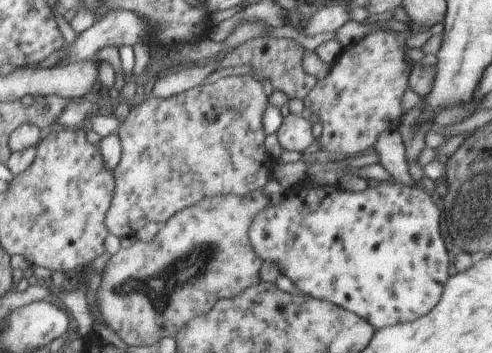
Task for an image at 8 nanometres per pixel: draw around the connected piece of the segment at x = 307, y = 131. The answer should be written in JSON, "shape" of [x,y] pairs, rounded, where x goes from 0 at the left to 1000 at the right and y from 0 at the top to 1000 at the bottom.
{"shape":[[[585,323],[573,331],[561,374],[569,422],[612,436],[628,419],[636,399],[644,399],[632,377],[634,348],[634,337],[616,337],[604,326]]]}

